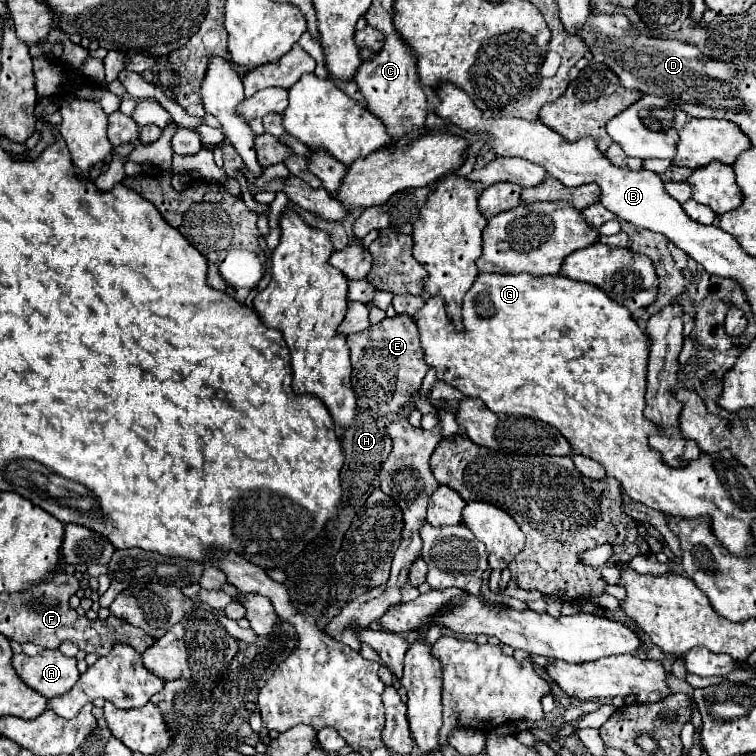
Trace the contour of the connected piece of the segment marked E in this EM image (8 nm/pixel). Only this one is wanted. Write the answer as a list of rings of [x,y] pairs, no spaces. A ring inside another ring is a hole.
[[[396,314],[384,318],[378,324],[372,324],[368,330],[350,334],[348,346],[352,352],[352,386],[358,396],[360,406],[368,406],[374,412],[390,414],[398,412],[404,404],[410,402],[422,386],[422,380],[428,372],[424,362],[424,350],[420,346],[418,326],[406,314]]]

